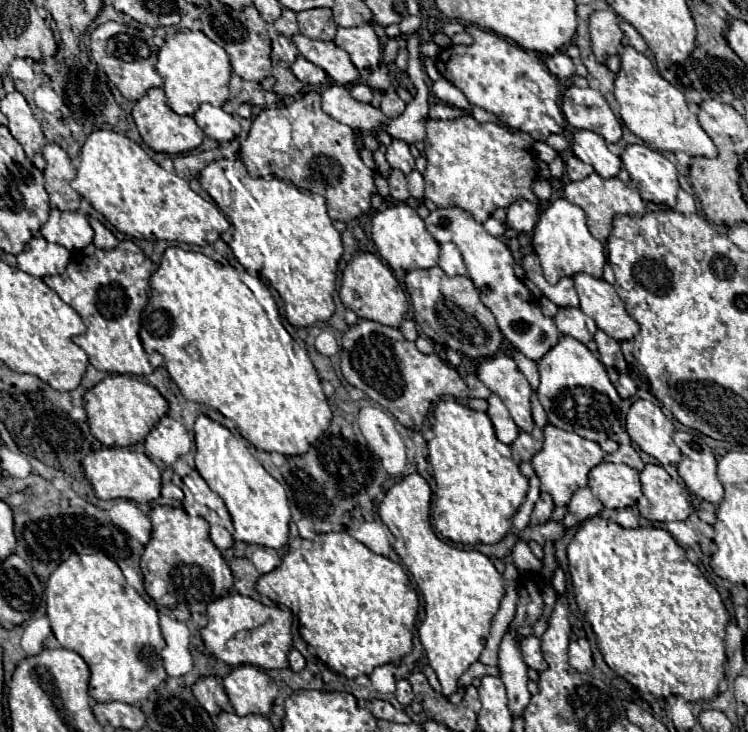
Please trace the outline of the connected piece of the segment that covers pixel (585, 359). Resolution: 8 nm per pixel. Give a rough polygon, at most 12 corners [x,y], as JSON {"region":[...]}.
{"region":[[572,337],[538,361],[552,425],[590,441],[620,431],[620,395]]}

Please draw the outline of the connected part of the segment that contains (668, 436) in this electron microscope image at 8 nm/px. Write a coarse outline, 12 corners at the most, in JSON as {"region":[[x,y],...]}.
{"region":[[652,401],[626,415],[630,439],[662,465],[678,465],[674,425]]}

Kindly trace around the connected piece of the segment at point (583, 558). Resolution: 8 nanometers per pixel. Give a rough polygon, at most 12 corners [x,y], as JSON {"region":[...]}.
{"region":[[586,519],[576,603],[638,691],[708,701],[730,613],[666,529]]}

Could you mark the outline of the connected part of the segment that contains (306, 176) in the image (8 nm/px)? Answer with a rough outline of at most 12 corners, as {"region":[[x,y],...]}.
{"region":[[308,91],[262,109],[240,147],[348,223],[370,211],[374,171],[352,127]]}

